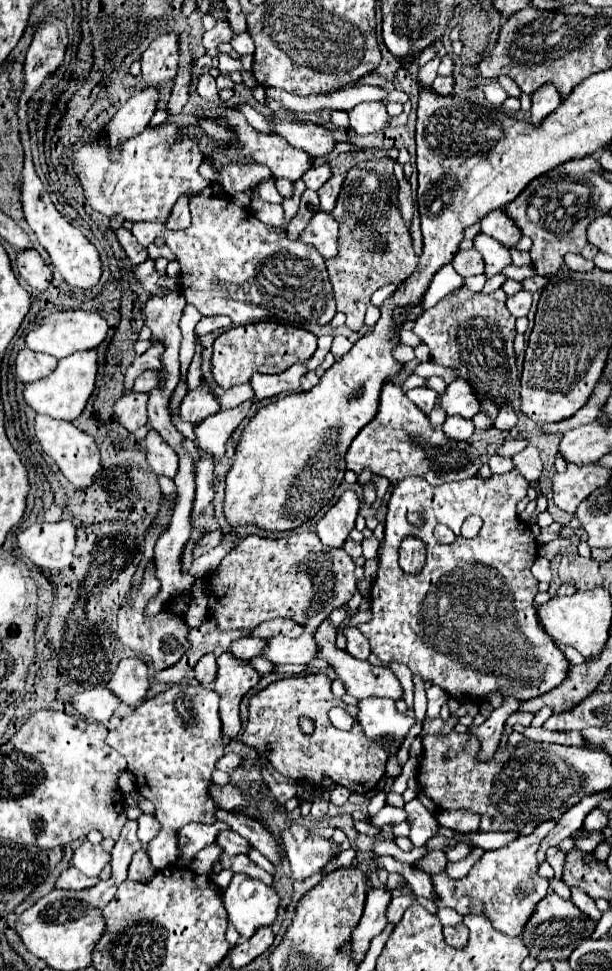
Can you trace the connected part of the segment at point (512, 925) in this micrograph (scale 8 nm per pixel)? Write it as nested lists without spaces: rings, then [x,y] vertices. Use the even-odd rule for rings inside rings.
[[[541,823],[531,835],[521,835],[509,845],[487,851],[467,873],[467,877],[455,881],[445,871],[439,875],[433,875],[433,891],[437,895],[435,905],[437,907],[451,907],[459,915],[469,913],[485,913],[493,927],[505,935],[521,935],[525,929],[525,923],[535,913],[537,903],[549,893],[549,881],[541,879],[537,875],[539,863],[537,863],[537,847],[541,839],[555,827],[553,823]]]

